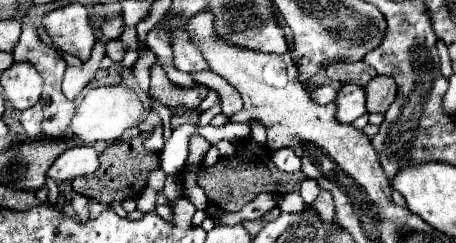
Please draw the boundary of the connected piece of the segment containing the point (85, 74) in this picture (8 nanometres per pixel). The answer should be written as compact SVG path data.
M96 43L96 47L92 49L90 61L82 63L80 67L67 66L62 81L62 91L70 101L76 101L80 93L90 85L90 81L94 79L94 73L98 71L102 57L104 57L104 45Z

